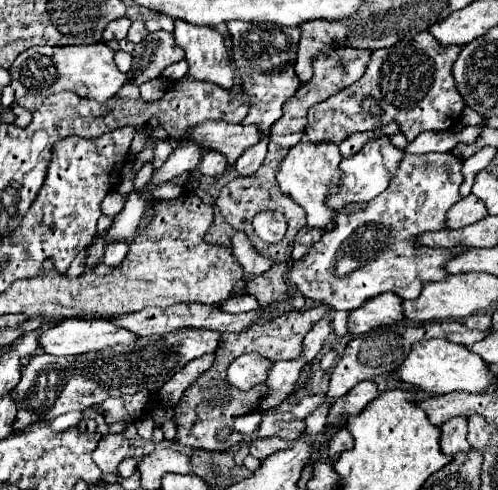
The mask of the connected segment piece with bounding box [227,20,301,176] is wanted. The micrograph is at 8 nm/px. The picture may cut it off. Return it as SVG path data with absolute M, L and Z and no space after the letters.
M229 22L227 30L231 34L231 46L233 46L233 60L235 66L241 72L241 90L245 96L249 96L249 112L241 120L241 124L253 124L259 128L263 138L247 148L241 158L237 160L235 168L239 176L255 174L265 160L267 144L269 144L269 128L283 116L283 104L297 92L299 78L295 74L295 58L297 58L297 44L301 38L299 26L285 28L271 22Z

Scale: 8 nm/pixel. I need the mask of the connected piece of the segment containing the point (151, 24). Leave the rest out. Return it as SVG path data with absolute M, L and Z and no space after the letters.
M157 14L152 20L145 23L149 32L155 32L158 30L165 30L168 32L174 32L174 21L165 14Z

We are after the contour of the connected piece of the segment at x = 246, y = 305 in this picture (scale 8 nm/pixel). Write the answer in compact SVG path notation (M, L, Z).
M243 294L243 296L237 296L237 298L227 298L225 300L225 306L221 306L223 312L229 312L229 314L239 314L239 312L249 312L249 310L255 310L259 304L257 304L257 298L255 296L249 296L249 294Z

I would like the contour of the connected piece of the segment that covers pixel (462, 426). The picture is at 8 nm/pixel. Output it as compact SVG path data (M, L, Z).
M453 418L453 422L447 422L441 426L441 452L455 456L455 454L467 454L471 450L467 442L467 420L465 418Z

